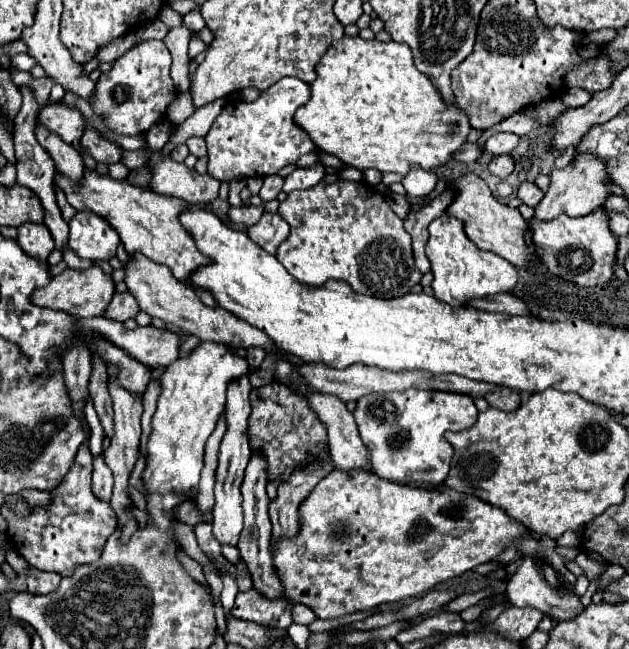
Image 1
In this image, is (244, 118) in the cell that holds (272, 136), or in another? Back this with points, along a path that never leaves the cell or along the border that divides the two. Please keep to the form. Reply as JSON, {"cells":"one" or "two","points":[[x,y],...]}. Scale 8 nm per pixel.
{"cells":"one","points":[[264,144],[256,129]]}

